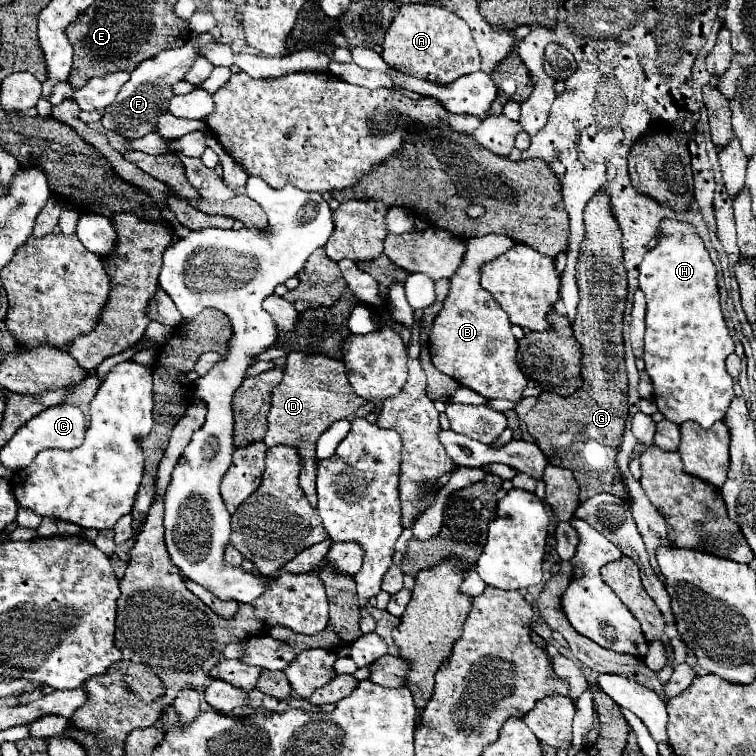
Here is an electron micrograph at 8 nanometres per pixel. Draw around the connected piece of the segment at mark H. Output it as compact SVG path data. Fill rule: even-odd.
M665 218L659 222L657 238L657 246L645 254L639 268L639 288L647 298L647 332L643 348L645 372L653 382L655 404L667 420L675 424L693 420L707 430L725 416L731 398L735 396L733 380L725 370L725 358L735 352L735 344L721 312L717 270L703 246L703 240L689 222Z

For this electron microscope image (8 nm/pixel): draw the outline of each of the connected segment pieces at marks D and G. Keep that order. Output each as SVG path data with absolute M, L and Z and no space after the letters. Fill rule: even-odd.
M289 352L285 364L283 382L273 390L273 404L269 412L269 428L263 442L271 448L277 444L295 446L301 458L301 488L311 500L311 506L317 506L315 478L317 478L317 462L315 462L315 444L317 438L337 420L355 416L357 408L363 406L365 400L353 394L353 388L347 380L347 370L341 360L329 358L325 354L299 354Z
M599 190L599 194L587 202L583 222L585 238L581 242L577 262L579 308L573 322L575 338L583 350L583 388L569 398L543 392L525 416L525 428L549 464L573 472L581 486L581 502L601 492L609 492L629 502L631 496L623 486L623 478L619 478L619 468L615 462L627 418L627 370L623 362L627 270L623 266L623 234L611 214L607 190Z

